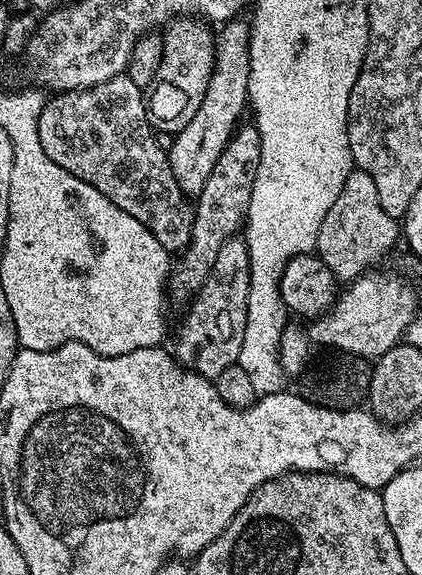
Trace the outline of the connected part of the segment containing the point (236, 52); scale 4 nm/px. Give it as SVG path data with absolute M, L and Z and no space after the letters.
M233 20L219 27L215 35L216 52L214 69L208 77L208 91L198 104L198 112L194 112L194 120L186 124L171 139L172 146L168 150L168 162L176 173L178 184L185 194L198 196L210 180L210 172L214 172L214 164L218 164L218 156L226 148L237 129L240 117L249 105L248 85L250 84L250 36L252 27L247 21Z

